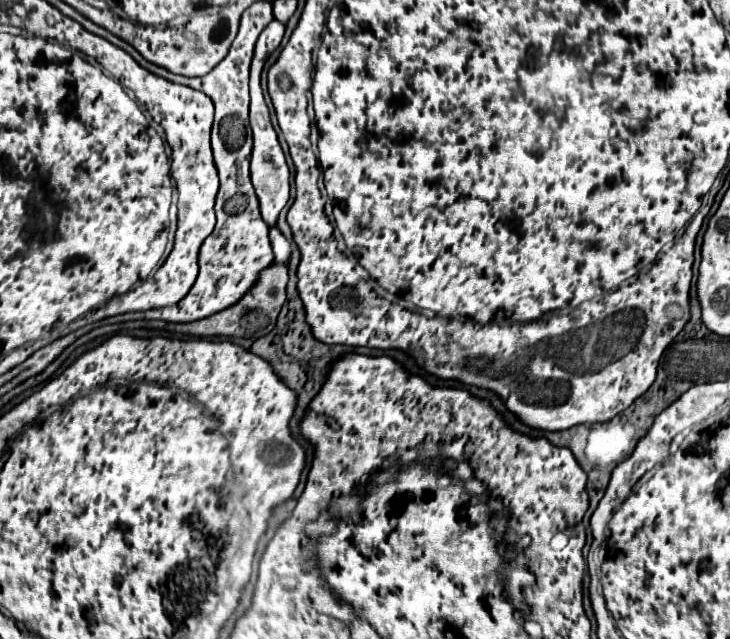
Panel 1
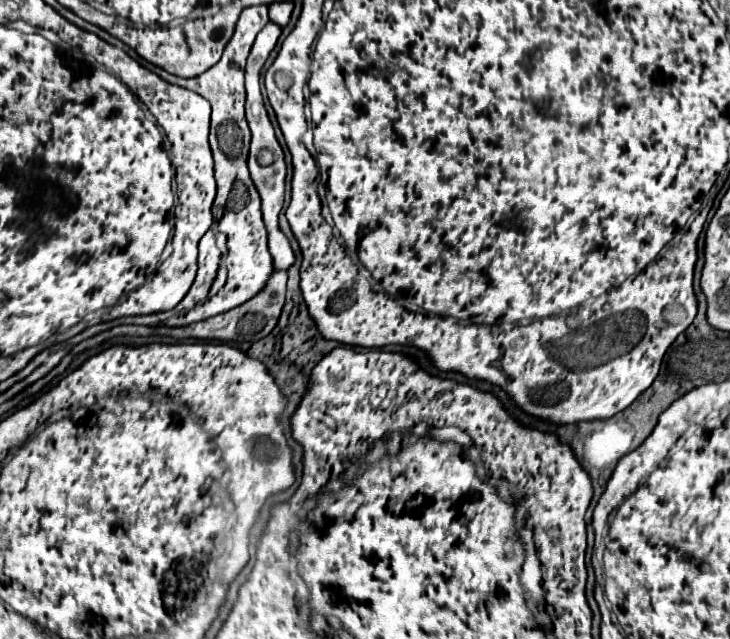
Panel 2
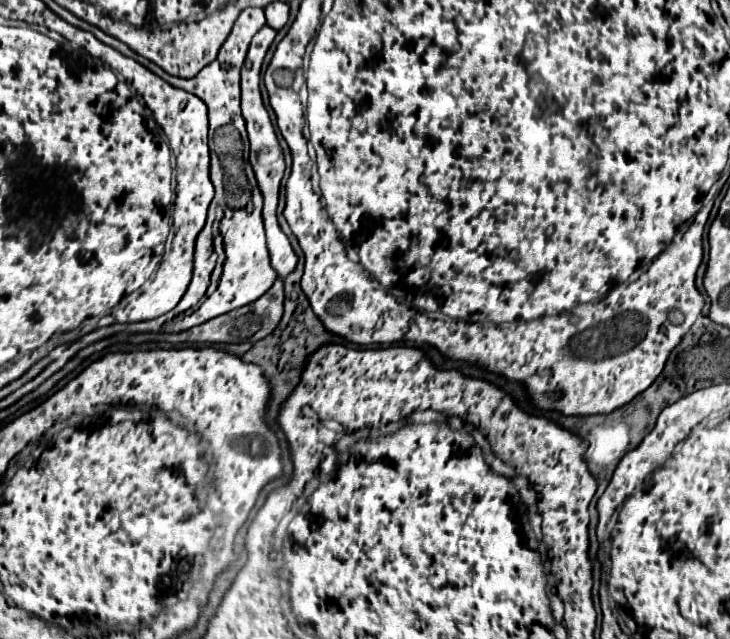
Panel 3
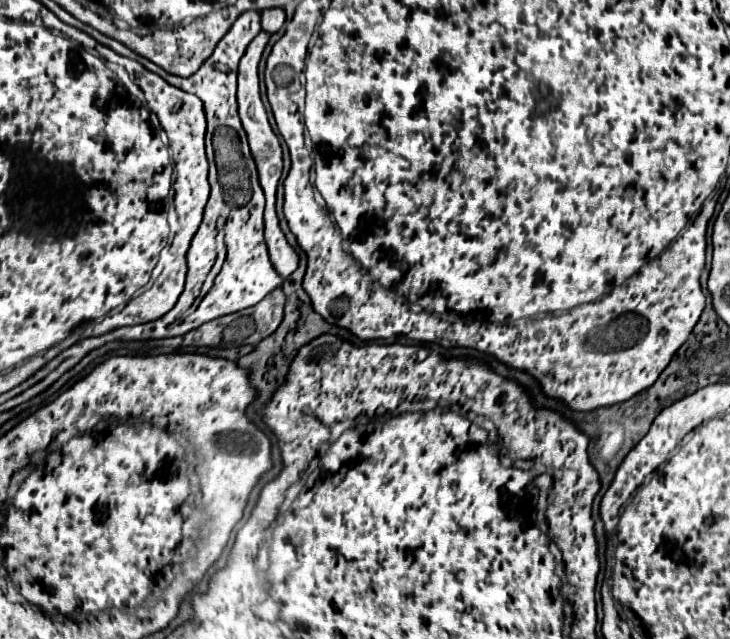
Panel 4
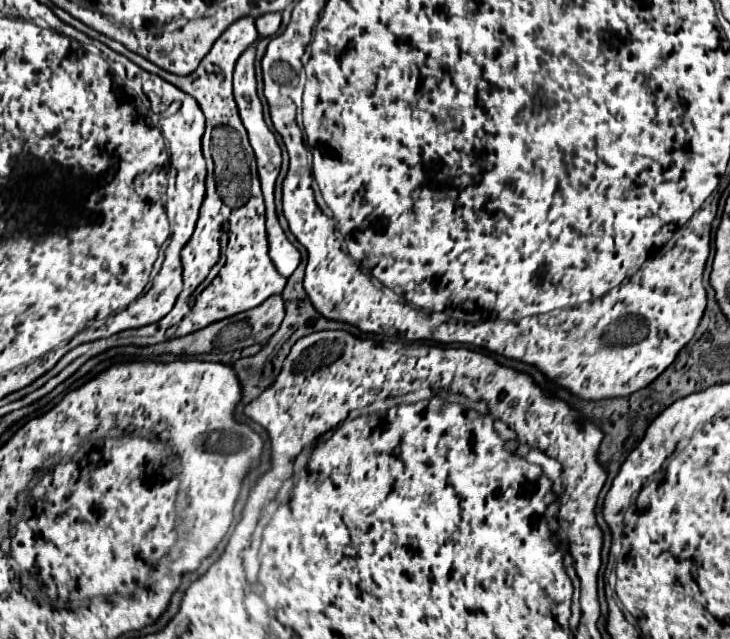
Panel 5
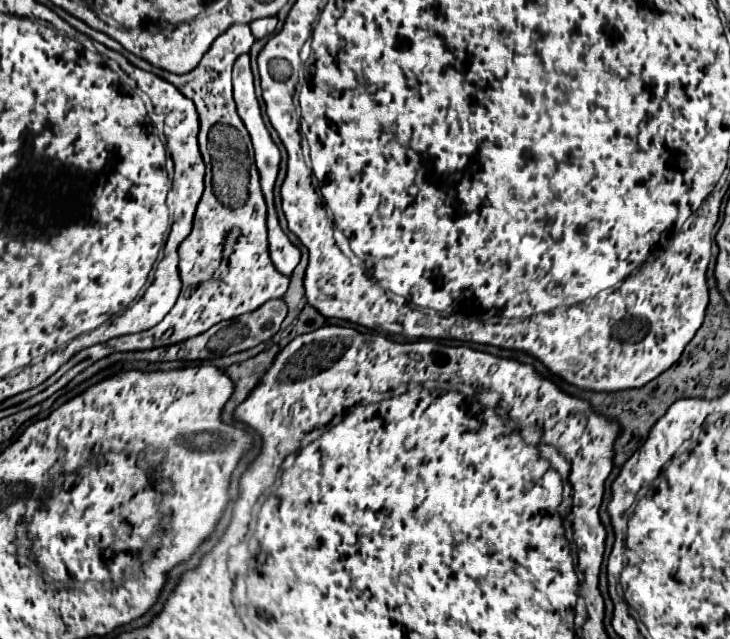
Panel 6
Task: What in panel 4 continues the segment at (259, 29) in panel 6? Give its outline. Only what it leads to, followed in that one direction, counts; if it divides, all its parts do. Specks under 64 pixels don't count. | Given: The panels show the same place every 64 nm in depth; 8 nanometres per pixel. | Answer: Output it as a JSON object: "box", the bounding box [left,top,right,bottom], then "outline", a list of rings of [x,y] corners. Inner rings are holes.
{"box":[262,8,286,34],"outline":[[[266,8],[266,10],[262,10],[262,30],[270,32],[270,34],[278,32],[282,28],[284,20],[286,20],[284,8]]]}

